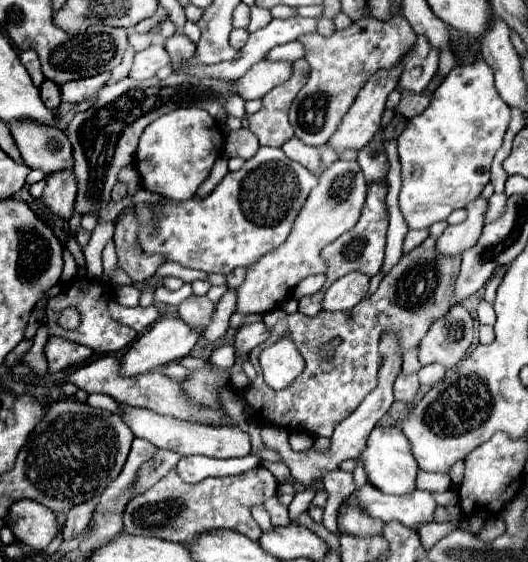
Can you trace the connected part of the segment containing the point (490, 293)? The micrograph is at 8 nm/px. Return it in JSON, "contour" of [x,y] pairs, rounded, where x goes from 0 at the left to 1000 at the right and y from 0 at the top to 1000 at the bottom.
{"contour":[[[953,479],[945,480],[941,488],[930,495],[930,498],[924,502],[924,505],[919,511],[919,523],[917,523],[917,532],[926,537],[934,539],[939,528],[939,518],[951,502],[951,496],[956,489],[956,484]]]}

